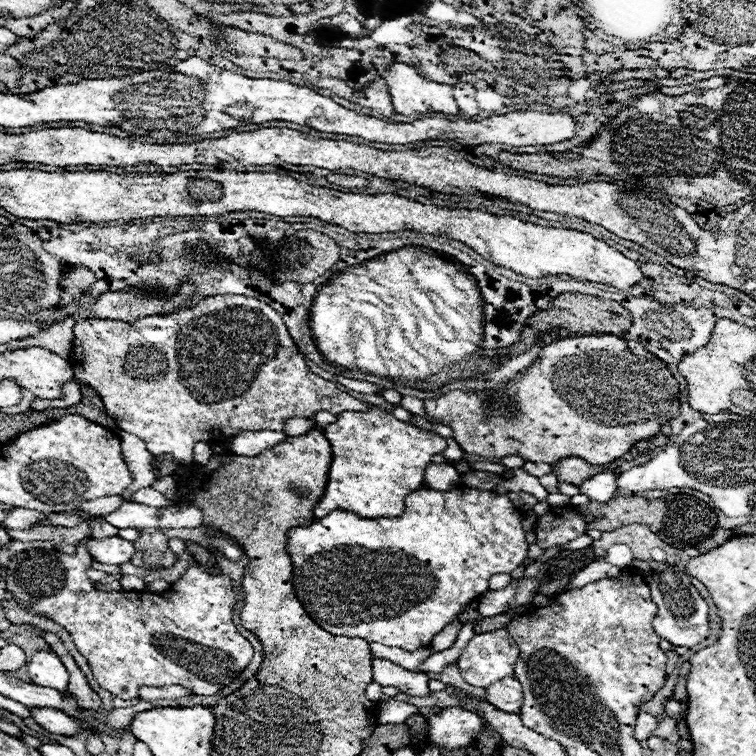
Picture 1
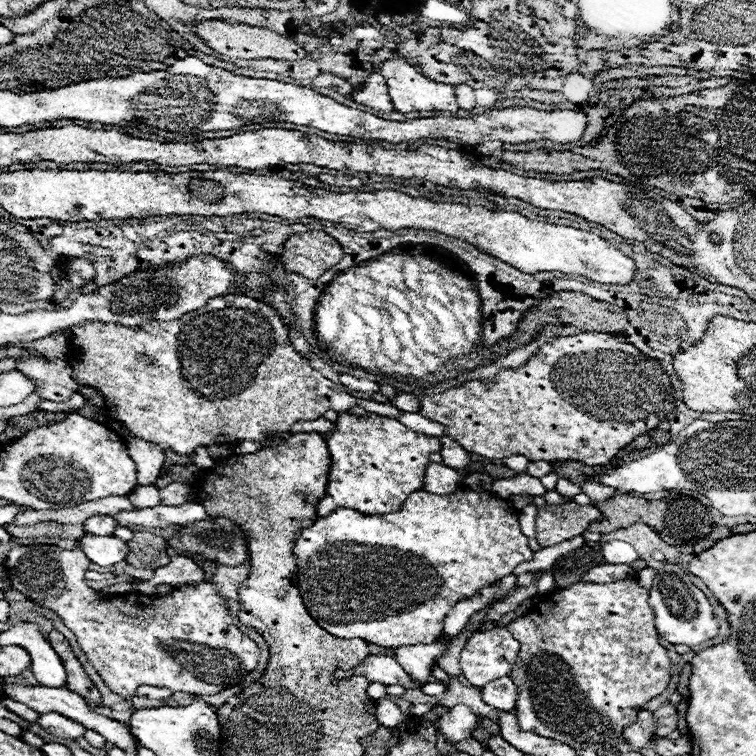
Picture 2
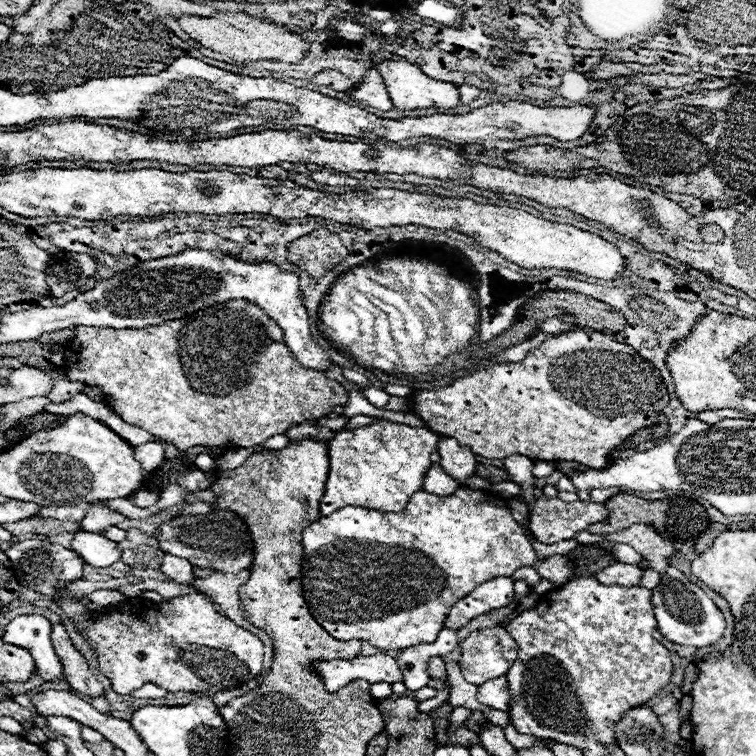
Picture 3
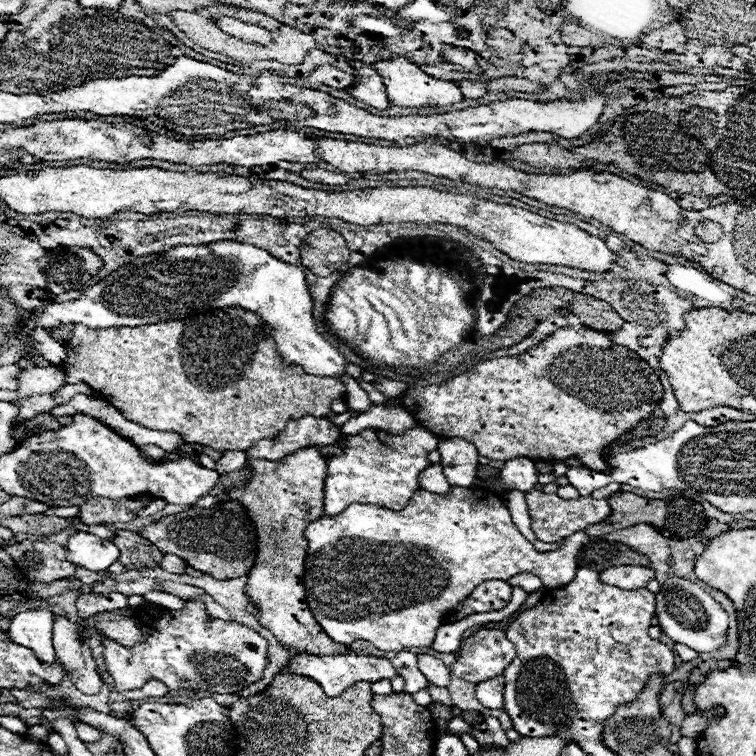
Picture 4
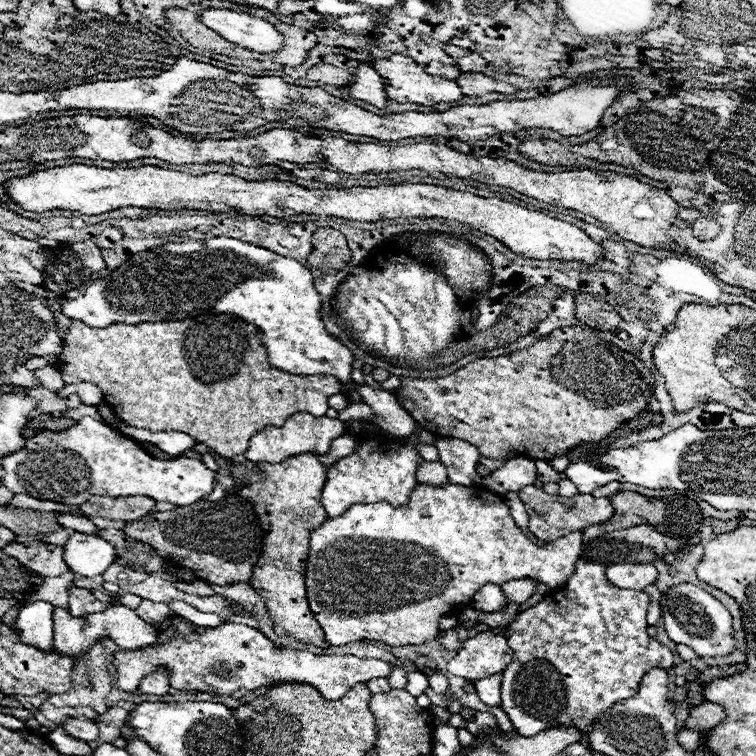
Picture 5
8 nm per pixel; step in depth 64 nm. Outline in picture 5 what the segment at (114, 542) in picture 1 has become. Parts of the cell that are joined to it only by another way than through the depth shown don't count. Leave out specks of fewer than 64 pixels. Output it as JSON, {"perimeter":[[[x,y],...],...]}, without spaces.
{"perimeter":[[[74,532],[64,544],[64,562],[74,574],[92,578],[106,572],[114,562],[114,546],[102,540],[100,536]]]}

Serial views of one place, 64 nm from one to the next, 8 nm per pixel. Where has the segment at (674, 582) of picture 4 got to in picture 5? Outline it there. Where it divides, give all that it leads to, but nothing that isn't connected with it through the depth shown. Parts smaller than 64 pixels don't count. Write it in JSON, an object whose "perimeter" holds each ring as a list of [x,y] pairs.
{"perimeter":[[[678,584],[662,596],[660,604],[662,604],[664,628],[676,644],[684,644],[692,648],[698,656],[706,656],[706,658],[726,656],[736,650],[732,616],[726,610],[726,606],[716,598],[712,598],[706,590],[692,584]]]}

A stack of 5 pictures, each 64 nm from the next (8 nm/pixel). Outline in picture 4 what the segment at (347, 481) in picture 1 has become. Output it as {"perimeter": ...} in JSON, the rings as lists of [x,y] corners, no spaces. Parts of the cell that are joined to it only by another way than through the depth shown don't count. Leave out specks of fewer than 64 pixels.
{"perimeter":[[[416,426],[402,436],[392,436],[384,430],[364,430],[356,436],[346,436],[348,446],[342,456],[328,462],[328,476],[324,484],[324,514],[336,516],[350,504],[378,504],[390,510],[402,510],[412,494],[420,488],[418,474],[426,468],[428,452],[436,448],[436,434]]]}

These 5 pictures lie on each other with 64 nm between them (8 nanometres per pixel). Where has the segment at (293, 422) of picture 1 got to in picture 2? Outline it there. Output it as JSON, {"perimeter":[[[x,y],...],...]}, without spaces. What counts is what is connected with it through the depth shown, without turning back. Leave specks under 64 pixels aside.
{"perimeter":[[[323,417],[318,418],[318,420],[300,420],[296,422],[290,432],[296,434],[296,432],[320,432],[320,434],[326,434],[335,428],[335,423],[332,423]]]}

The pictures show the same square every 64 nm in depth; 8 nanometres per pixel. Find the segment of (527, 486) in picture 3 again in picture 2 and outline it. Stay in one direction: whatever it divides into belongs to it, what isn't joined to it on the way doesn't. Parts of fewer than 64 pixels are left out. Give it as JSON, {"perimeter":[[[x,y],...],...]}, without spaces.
{"perimeter":[[[510,456],[510,458],[504,458],[502,462],[504,462],[510,470],[514,470],[516,474],[528,472],[528,464],[530,464],[530,460],[526,460],[524,456]]]}

